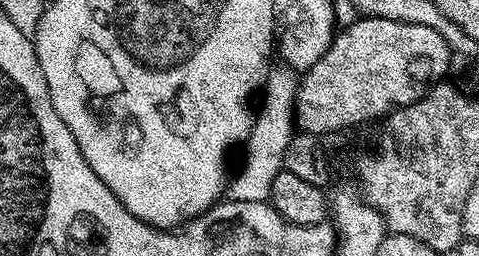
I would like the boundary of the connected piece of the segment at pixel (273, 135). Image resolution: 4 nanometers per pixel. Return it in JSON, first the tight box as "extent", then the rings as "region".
{"extent":[229,63,300,203],"region":[[[282,63],[272,64],[267,70],[267,80],[263,82],[261,98],[263,102],[258,102],[257,112],[254,114],[251,123],[251,133],[245,142],[247,154],[243,157],[243,166],[239,169],[239,174],[232,176],[229,181],[230,200],[240,201],[241,203],[257,203],[258,201],[270,202],[271,192],[273,191],[273,179],[277,179],[279,173],[284,172],[283,156],[289,147],[292,137],[297,132],[295,124],[295,96],[299,90],[300,74],[290,66]]]}

